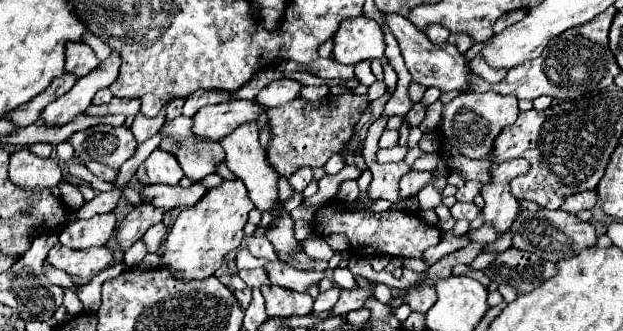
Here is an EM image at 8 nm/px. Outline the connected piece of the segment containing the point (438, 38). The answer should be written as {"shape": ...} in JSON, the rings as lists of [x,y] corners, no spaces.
{"shape":[[[430,25],[430,27],[426,29],[426,35],[428,35],[428,39],[430,39],[432,43],[444,43],[444,41],[448,39],[450,31],[444,29],[442,25]]]}

